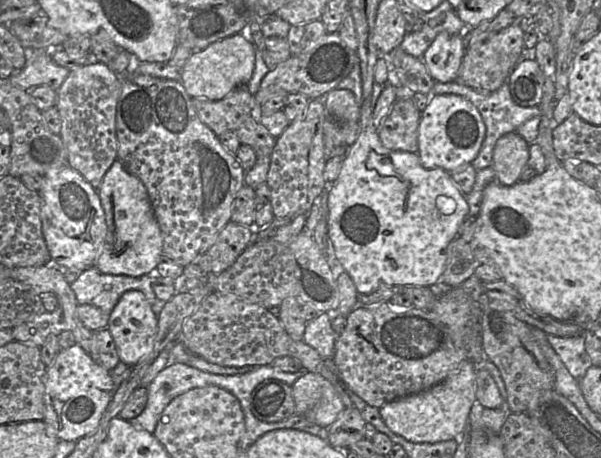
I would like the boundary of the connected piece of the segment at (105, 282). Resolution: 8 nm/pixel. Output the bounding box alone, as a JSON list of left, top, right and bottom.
[71,266,165,317]

